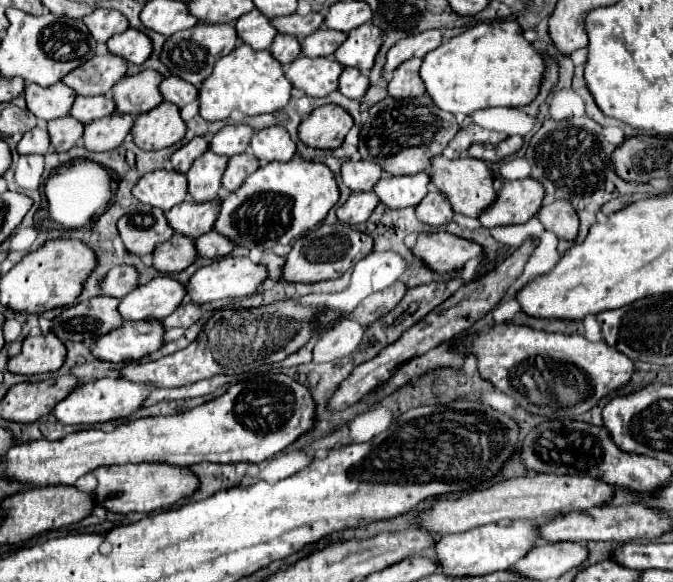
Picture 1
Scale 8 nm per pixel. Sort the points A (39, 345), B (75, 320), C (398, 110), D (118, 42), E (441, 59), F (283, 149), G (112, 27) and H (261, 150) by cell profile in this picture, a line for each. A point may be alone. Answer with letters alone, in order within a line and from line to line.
A
B
C
D
E
F H
G

